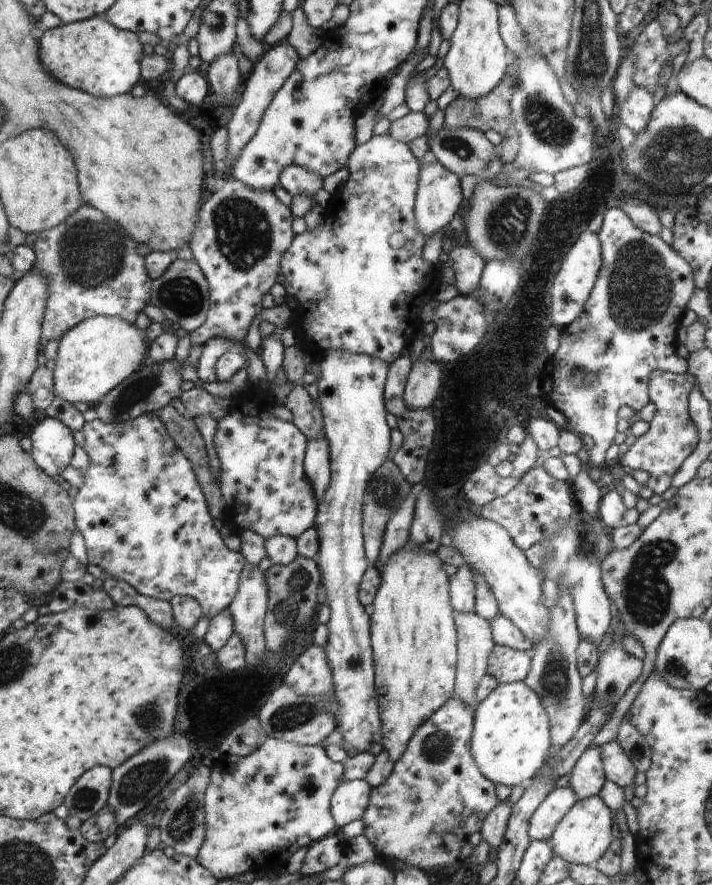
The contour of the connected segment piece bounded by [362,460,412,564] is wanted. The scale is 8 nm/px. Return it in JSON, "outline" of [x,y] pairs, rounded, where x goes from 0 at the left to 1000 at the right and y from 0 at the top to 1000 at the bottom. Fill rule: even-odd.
{"outline":[[[542,520],[542,522],[520,538],[517,549],[514,549],[514,558],[511,558],[511,576],[508,576],[511,621],[514,632],[520,633],[520,637],[528,637],[528,635],[531,635],[545,585],[553,582],[553,576],[556,576],[556,574],[567,567],[570,560],[576,558],[577,550],[579,549],[570,544],[570,540],[562,534],[562,531],[559,531],[548,520]]]}

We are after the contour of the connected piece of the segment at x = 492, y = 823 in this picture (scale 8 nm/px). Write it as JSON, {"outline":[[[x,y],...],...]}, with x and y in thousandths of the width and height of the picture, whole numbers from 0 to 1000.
{"outline":[[[701,905],[697,912],[688,915],[688,919],[677,930],[674,942],[670,947],[683,949],[683,954],[688,956],[688,969],[687,974],[695,974],[697,958],[702,957],[705,949],[711,941],[711,933],[713,933],[713,927],[716,927],[716,920],[719,920],[719,907]]]}

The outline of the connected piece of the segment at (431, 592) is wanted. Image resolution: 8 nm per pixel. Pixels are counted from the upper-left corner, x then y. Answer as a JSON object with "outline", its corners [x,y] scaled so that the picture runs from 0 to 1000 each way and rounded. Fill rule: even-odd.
{"outline":[[[573,612],[565,621],[551,626],[537,640],[535,660],[520,693],[521,732],[524,736],[528,784],[537,814],[538,847],[556,862],[570,849],[584,823],[617,802],[638,781],[642,748],[642,715],[632,684],[632,651],[624,643],[624,635],[596,619]]]}

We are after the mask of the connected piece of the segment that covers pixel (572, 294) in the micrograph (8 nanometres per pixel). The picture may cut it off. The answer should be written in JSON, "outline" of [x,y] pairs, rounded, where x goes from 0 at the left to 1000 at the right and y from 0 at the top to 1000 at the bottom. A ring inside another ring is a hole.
{"outline":[[[823,260],[815,264],[809,276],[798,282],[784,310],[778,316],[774,336],[774,357],[777,368],[792,372],[820,351],[823,341],[829,337],[831,328],[840,314],[840,307],[846,303],[846,282],[838,264]]]}

